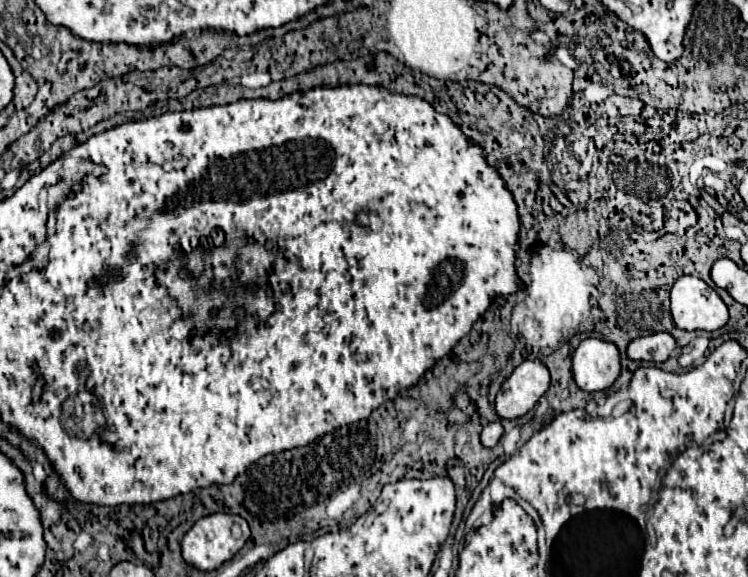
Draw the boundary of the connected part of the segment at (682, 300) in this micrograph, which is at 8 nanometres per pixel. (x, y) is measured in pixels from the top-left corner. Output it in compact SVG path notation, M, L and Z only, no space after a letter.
M683 276L671 288L671 314L681 330L719 330L727 324L729 312L721 296L701 278Z

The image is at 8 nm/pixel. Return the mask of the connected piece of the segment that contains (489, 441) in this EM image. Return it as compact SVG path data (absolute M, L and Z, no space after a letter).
M491 422L491 424L487 424L487 426L483 428L483 432L481 432L481 444L487 446L487 448L491 448L491 446L495 446L495 444L499 442L501 436L503 436L503 426L501 426L501 422Z

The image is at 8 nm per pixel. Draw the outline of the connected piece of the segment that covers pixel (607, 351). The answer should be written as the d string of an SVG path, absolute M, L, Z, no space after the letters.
M587 338L573 354L573 376L581 390L607 390L619 376L621 356L613 342Z

